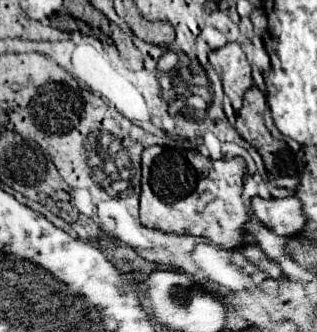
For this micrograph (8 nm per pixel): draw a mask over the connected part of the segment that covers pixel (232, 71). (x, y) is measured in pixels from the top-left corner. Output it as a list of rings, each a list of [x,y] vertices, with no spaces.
[[[231,42],[209,54],[211,66],[221,74],[224,89],[223,110],[231,124],[235,124],[235,114],[241,108],[243,94],[251,88],[251,66],[239,44]]]

